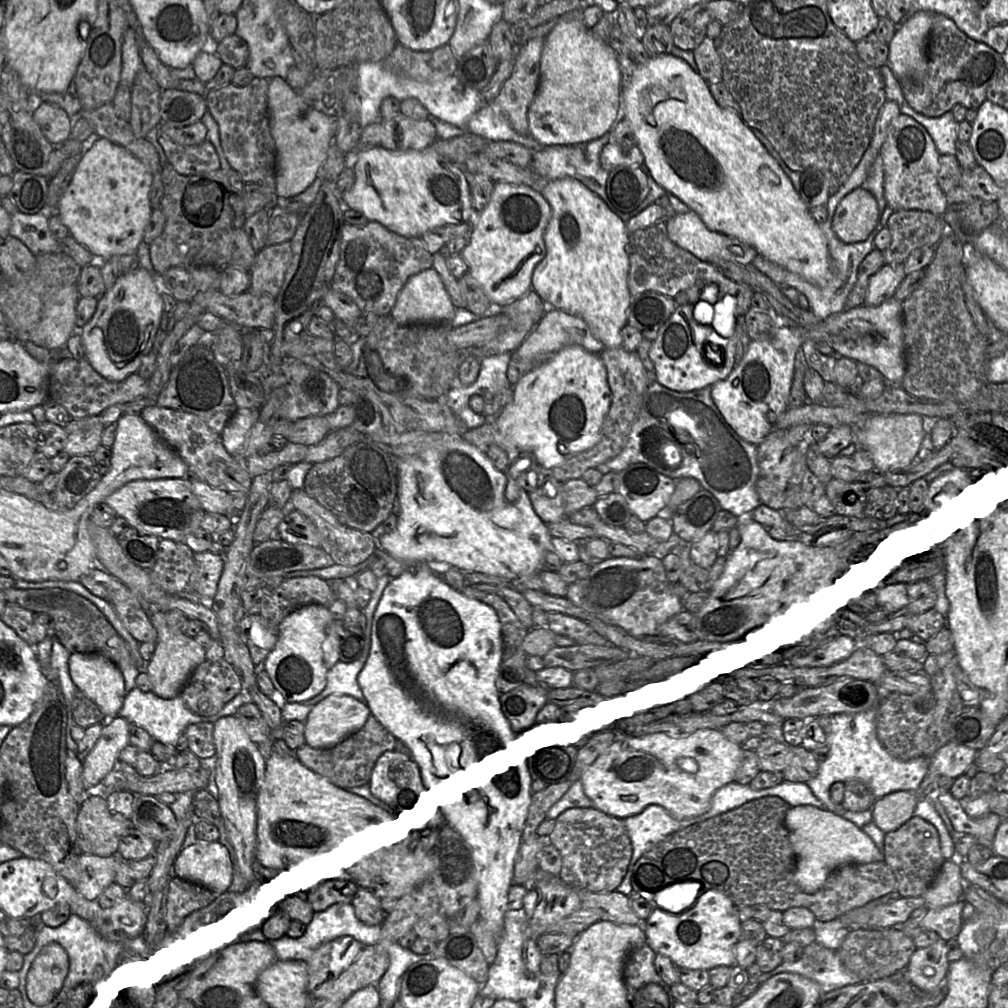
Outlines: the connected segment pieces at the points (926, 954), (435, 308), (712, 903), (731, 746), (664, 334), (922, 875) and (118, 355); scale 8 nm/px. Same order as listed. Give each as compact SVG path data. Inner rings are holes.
M939 939L928 947L916 949L905 967L905 972L916 989L932 992L946 978L949 965L946 942Z
M430 268L409 278L390 316L401 325L449 324L455 310L439 274Z
M718 890L701 893L692 907L683 913L669 913L653 908L645 921L646 944L656 953L671 959L677 966L710 970L735 965L735 946L740 940L741 922L735 915L735 904Z
M675 726L612 730L611 745L585 767L580 776L593 807L620 819L639 814L651 804L662 806L676 819L692 818L708 811L714 793L734 781L743 747L728 740L720 729L705 728L687 735L671 735L668 729L673 728Z
M699 300L698 304L695 303L695 304L684 304L684 305L678 305L675 309L675 311L673 312L673 314L671 315L671 317L663 324L663 326L660 328L659 330L659 333L658 333L658 336L657 338L652 342L652 345L651 345L651 348L650 348L650 358L651 360L653 361L654 363L654 371L655 371L655 374L656 374L656 377L657 377L657 380L658 382L665 386L666 388L669 388L671 390L674 390L674 391L677 391L677 392L690 392L690 391L694 391L694 390L698 390L698 389L702 389L702 388L705 388L707 386L712 386L713 384L715 384L717 381L719 380L723 380L723 379L726 379L733 371L734 367L735 367L735 356L736 356L736 351L737 351L737 344L738 344L738 341L739 339L741 338L741 336L743 335L743 333L745 332L745 321L743 321L744 317L742 315L739 315L739 316L733 316L733 315L730 315L728 313L728 318L729 320L735 320L735 319L738 319L738 323L736 326L734 325L730 325L730 321L725 319L724 315L727 314L727 312L725 312L724 314L720 312L718 312L717 310L715 310L715 304L717 303L717 301L715 301L714 303L707 303L705 302L704 300ZM697 304L697 306L699 306L699 311L698 311L698 314L699 314L699 317L701 317L702 319L705 320L704 323L701 323L701 322L698 322L695 317L694 317L694 308L695 308L695 305Z
M912 816L897 830L885 833L883 853L884 861L896 881L895 891L903 898L922 896L945 861L936 828L917 816Z
M138 267L122 274L98 299L93 317L79 332L85 358L110 381L119 382L136 373L153 347L163 311L162 296L146 269Z

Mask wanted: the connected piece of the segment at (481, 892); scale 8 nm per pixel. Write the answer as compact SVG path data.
M418 564L416 566L407 568L404 570L400 575L394 577L391 579L391 581L388 583L386 588L384 589L383 595L379 601L379 604L376 608L374 618L372 620L372 632L371 632L371 650L370 650L370 655L369 658L364 666L364 668L361 670L361 672L358 675L358 684L359 687L361 688L361 691L363 695L366 698L368 708L371 711L371 714L375 716L375 718L399 741L403 742L406 744L411 751L413 752L415 761L417 766L420 769L421 775L423 777L426 789L434 801L434 803L437 805L439 809L439 814L440 816L448 819L452 825L455 827L455 829L459 832L459 834L463 837L465 842L468 844L469 849L472 853L472 857L474 859L475 865L476 865L476 870L477 870L477 895L476 898L479 901L480 904L480 912L479 912L479 919L484 922L484 925L486 929L495 937L497 940L497 945L498 945L498 940L500 939L503 930L504 930L504 916L506 911L508 910L508 893L509 889L513 884L513 875L514 875L514 864L515 864L515 858L516 854L521 842L521 837L522 837L522 832L524 828L524 823L526 820L527 816L527 811L531 802L531 795L532 795L532 789L529 784L529 778L528 778L528 770L525 766L525 761L524 761L524 752L522 747L517 743L512 728L510 726L509 721L505 717L503 710L502 710L502 705L501 705L501 700L500 700L500 694L497 689L496 685L496 680L498 676L498 671L499 667L502 663L503 660L503 640L502 640L502 633L501 633L501 623L499 620L499 617L497 615L497 612L489 605L475 600L468 598L461 592L453 589L450 587L448 584L446 584L439 576L433 574L430 570L428 570L428 566L424 564Z

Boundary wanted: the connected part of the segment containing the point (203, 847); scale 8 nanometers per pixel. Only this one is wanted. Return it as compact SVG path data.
M195 842L177 857L175 877L221 895L229 892L233 883L233 863L220 842Z

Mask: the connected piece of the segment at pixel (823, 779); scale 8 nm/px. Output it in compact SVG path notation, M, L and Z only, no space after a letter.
M876 705L866 711L831 715L831 730L826 736L826 743L830 749L828 757L821 761L818 773L806 783L827 810L860 829L872 821L871 809L853 812L845 809L841 803L835 803L830 796L830 786L834 782L860 781L869 788L876 800L897 791L915 793L928 772L928 758L917 757L902 761L892 757L882 746L876 732Z

